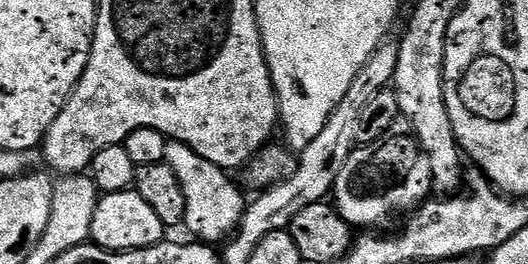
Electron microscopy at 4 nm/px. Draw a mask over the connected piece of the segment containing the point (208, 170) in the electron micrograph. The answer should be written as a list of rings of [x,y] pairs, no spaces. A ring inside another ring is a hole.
[[[167,140],[166,165],[175,171],[183,193],[187,195],[187,215],[184,228],[194,233],[196,240],[201,243],[225,243],[236,234],[237,228],[245,214],[247,197],[241,194],[241,189],[232,181],[230,174],[215,163],[209,163],[187,145],[179,141]]]

